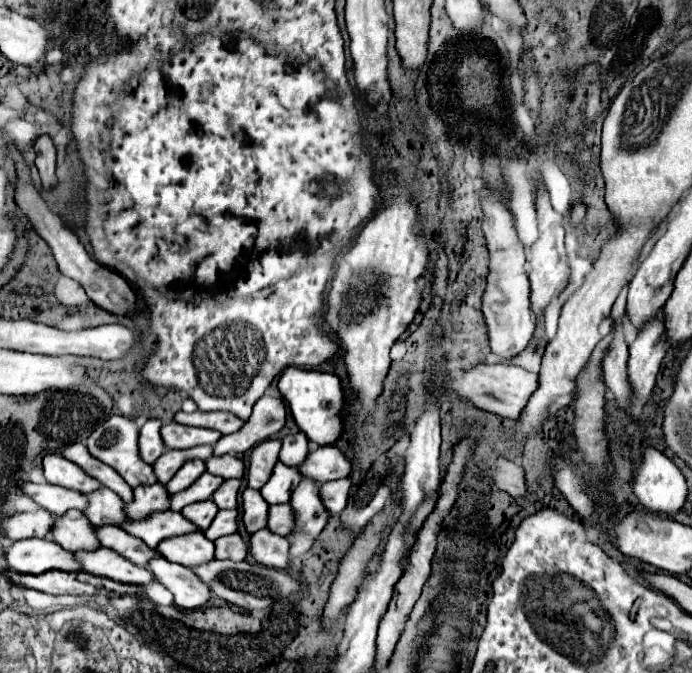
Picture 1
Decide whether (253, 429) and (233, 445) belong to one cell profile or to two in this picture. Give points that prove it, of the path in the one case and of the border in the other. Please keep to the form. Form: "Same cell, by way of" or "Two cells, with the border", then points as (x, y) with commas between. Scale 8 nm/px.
Same cell, by way of (243, 436)

